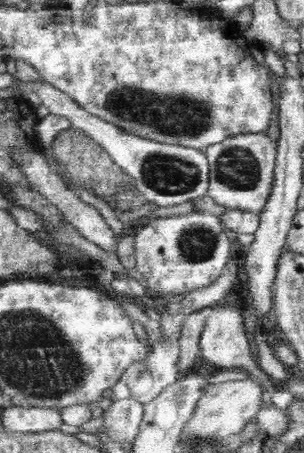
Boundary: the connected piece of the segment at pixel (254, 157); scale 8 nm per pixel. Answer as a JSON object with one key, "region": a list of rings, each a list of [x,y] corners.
{"region":[[[266,132],[237,135],[205,149],[210,167],[208,195],[227,209],[239,209],[261,214],[271,197],[275,181],[278,142]]]}

